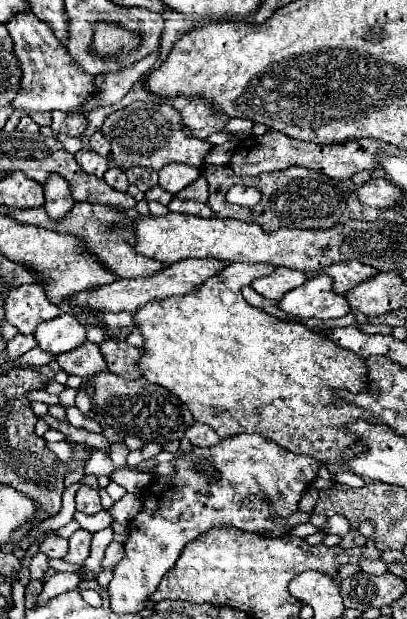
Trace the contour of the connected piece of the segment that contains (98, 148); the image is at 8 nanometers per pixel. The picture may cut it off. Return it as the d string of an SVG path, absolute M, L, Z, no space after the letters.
M94 132L88 144L90 144L90 148L92 148L94 152L98 152L100 156L110 156L110 142L102 136L102 132Z

